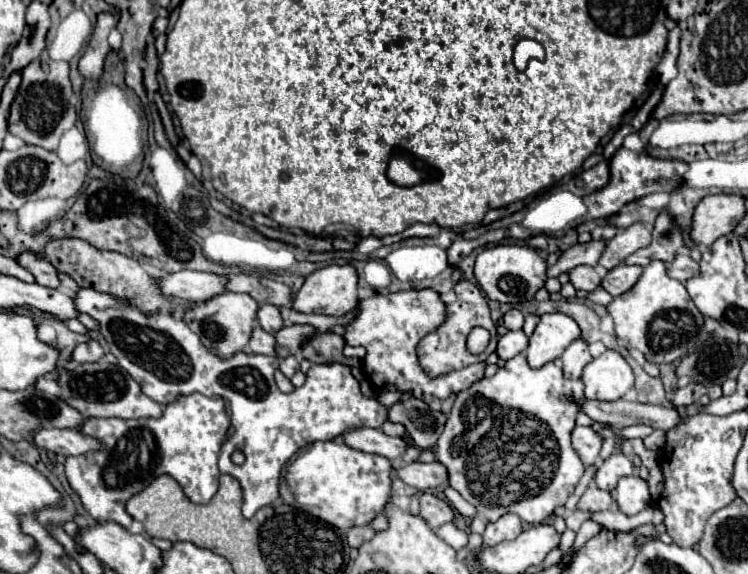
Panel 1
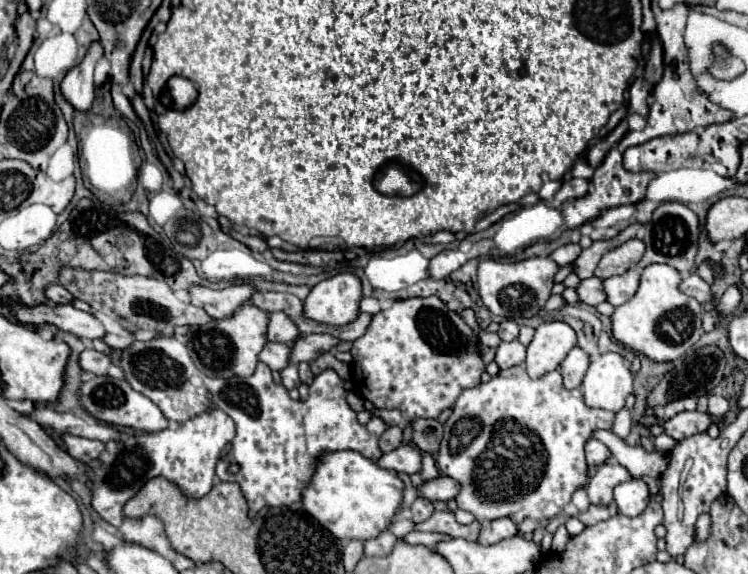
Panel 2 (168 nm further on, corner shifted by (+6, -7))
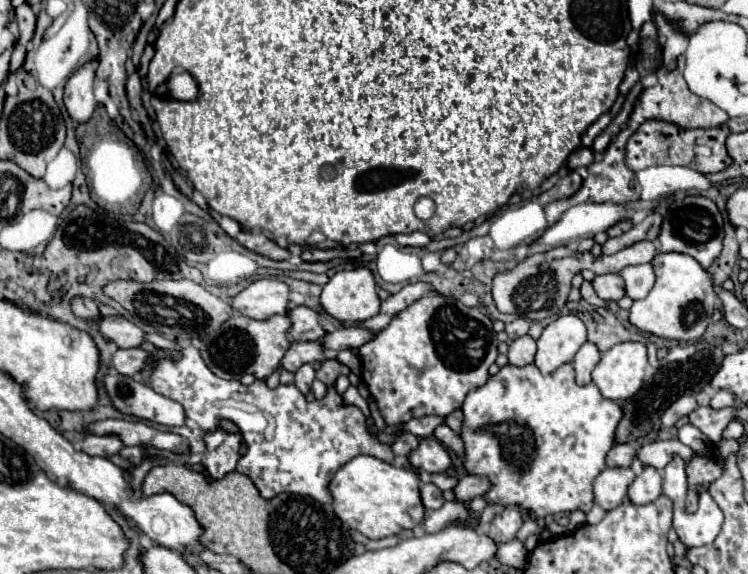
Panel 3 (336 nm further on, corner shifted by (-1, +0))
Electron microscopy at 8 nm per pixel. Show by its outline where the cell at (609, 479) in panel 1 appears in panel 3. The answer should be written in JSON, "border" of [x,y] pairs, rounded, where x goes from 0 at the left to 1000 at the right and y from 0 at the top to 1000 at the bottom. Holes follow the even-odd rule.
{"border":[[[810,815],[794,836],[794,875],[807,889],[824,885],[837,864],[840,843],[850,833],[845,815]]]}

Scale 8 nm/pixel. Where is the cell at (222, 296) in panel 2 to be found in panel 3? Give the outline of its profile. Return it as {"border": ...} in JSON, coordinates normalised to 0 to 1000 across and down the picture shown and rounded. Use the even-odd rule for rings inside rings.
{"border":[[[364,484],[342,488],[310,519],[313,540],[342,557],[353,557],[364,547],[382,547],[385,544],[382,530],[385,530],[385,498]]]}

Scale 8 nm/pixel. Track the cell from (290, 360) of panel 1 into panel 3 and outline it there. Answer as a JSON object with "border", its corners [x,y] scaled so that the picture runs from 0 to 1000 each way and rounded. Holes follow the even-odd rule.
{"border":[[[404,634],[398,645],[396,645],[396,655],[393,655],[393,669],[398,672],[398,679],[404,686],[412,686],[414,672],[417,672],[417,662],[420,662],[420,641],[414,634]]]}

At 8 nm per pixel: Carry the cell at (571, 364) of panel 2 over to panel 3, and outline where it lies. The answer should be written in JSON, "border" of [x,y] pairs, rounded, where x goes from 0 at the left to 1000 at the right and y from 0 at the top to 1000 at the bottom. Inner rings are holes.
{"border":[[[791,596],[778,599],[778,606],[770,613],[767,631],[765,631],[767,645],[770,645],[770,666],[773,669],[789,669],[791,666],[789,648],[799,634],[799,627],[802,627],[802,610]]]}

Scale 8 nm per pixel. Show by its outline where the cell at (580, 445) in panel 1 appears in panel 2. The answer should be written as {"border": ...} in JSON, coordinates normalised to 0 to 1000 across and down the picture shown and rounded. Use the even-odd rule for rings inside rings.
{"border":[[[798,765],[785,768],[782,789],[785,789],[785,807],[787,807],[787,810],[795,810],[795,814],[811,807],[814,796],[817,796],[817,786],[814,786],[803,768],[798,768]]]}

